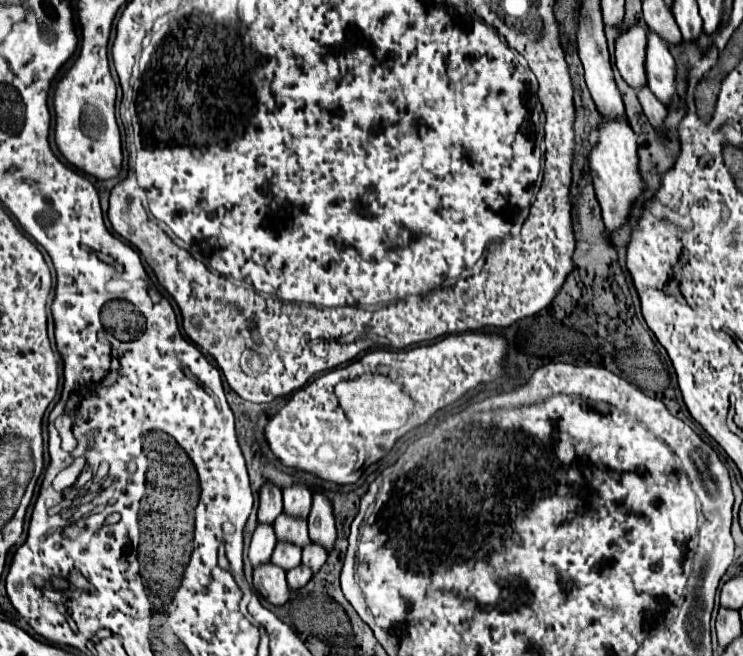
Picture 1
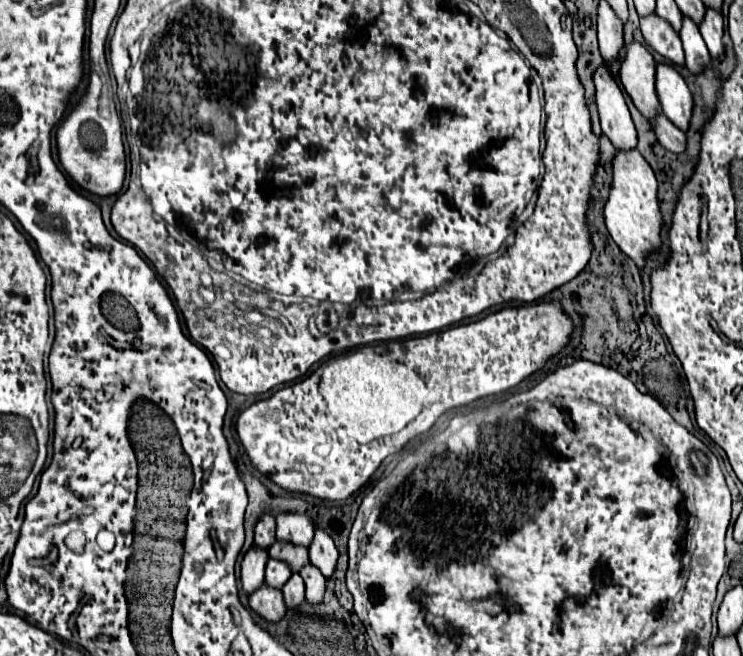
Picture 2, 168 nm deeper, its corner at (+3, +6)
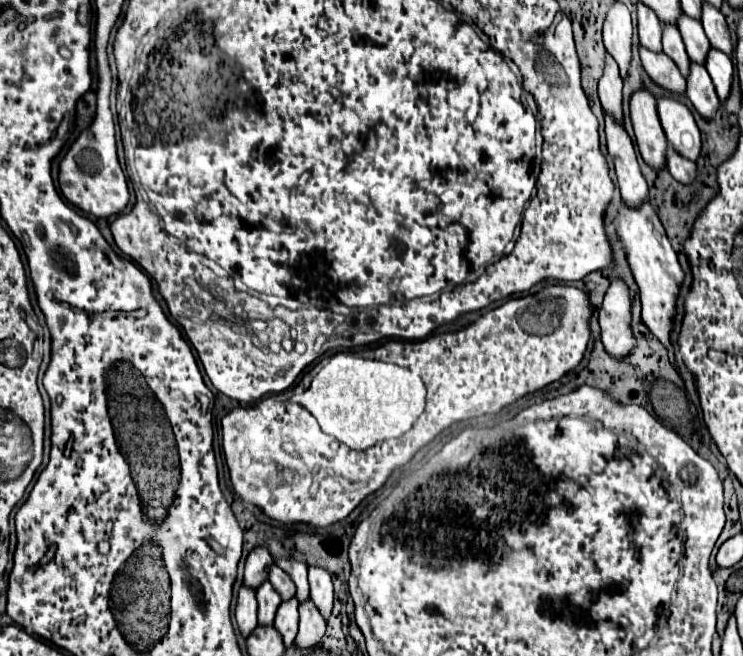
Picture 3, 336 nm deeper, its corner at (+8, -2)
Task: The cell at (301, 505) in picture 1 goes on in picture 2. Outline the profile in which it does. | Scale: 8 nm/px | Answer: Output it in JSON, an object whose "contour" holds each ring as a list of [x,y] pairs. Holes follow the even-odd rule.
{"contour":[[[279,512],[277,514],[277,538],[293,544],[309,546],[313,538],[313,522],[309,514]]]}

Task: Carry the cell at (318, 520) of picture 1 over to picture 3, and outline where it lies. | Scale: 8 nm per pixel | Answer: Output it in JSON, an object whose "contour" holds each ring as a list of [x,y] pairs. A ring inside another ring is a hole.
{"contour":[[[308,568],[308,580],[310,580],[310,598],[314,606],[320,610],[324,620],[328,622],[332,614],[332,602],[334,602],[334,592],[332,592],[332,578],[324,568]]]}

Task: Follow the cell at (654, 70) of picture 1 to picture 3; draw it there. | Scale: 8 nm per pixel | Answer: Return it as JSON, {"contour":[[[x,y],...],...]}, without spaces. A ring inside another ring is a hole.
{"contour":[[[662,98],[658,100],[658,116],[670,146],[678,150],[678,154],[682,154],[684,158],[696,162],[702,142],[700,142],[700,130],[690,110],[676,98]]]}

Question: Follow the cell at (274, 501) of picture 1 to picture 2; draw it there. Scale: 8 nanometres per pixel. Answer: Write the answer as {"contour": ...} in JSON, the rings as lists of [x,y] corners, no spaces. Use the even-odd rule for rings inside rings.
{"contour":[[[263,514],[255,526],[255,546],[269,548],[275,542],[275,516]]]}

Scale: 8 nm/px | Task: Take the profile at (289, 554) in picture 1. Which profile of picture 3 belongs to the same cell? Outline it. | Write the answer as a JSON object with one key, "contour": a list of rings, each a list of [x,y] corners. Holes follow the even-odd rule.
{"contour":[[[264,582],[258,592],[256,592],[256,600],[258,600],[258,624],[260,626],[270,626],[274,624],[274,614],[280,606],[280,596],[278,592],[272,588],[270,582]]]}

